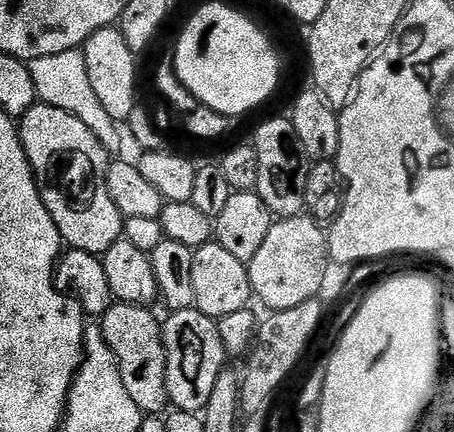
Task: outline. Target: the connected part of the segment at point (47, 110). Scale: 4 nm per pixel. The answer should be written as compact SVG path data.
M37 104L31 106L19 119L20 143L26 152L26 156L32 165L32 171L36 177L36 186L40 189L42 200L58 228L63 245L65 247L90 252L102 256L114 243L124 237L124 215L118 212L118 204L110 200L110 192L106 188L106 172L110 155L104 149L104 145L78 120L78 116L70 116L62 108Z

